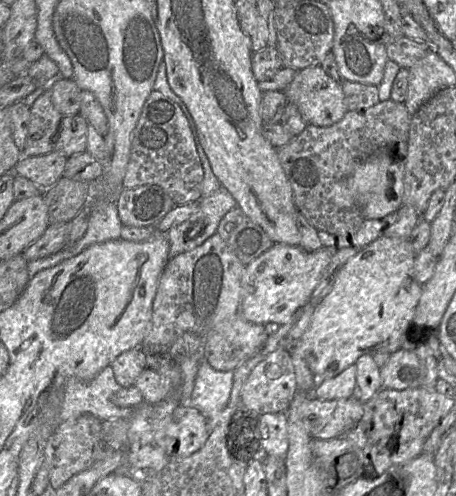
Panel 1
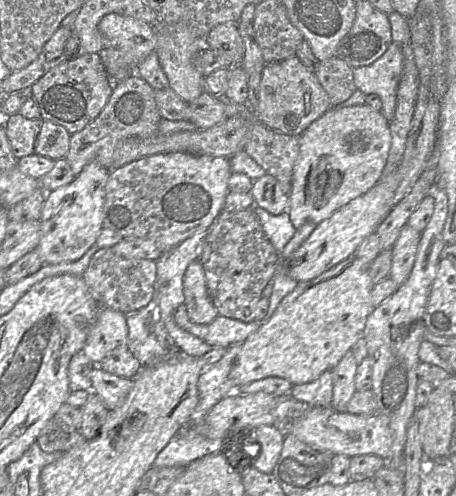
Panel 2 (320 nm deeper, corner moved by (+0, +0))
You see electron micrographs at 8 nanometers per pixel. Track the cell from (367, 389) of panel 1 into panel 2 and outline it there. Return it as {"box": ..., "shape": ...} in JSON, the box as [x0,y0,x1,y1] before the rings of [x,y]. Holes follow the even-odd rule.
{"box":[330,351,358,411],"shape":[[[348,351],[339,363],[331,369],[333,395],[330,407],[335,411],[346,411],[346,406],[354,393],[355,374],[358,367],[353,353]]]}

